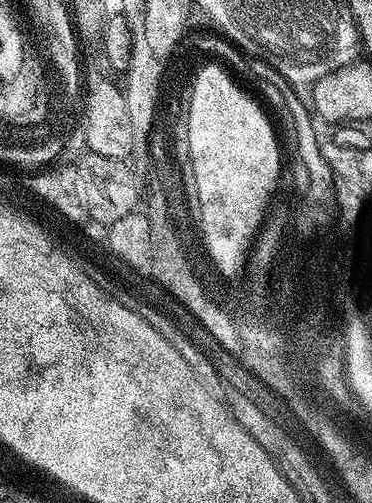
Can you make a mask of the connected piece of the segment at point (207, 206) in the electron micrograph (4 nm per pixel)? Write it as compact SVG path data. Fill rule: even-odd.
M206 67L203 70L203 75L197 76L197 82L195 82L195 93L194 93L194 102L191 103L191 151L195 151L195 180L197 181L197 201L199 202L199 207L204 212L203 213L203 228L205 228L205 241L206 243L211 243L211 255L215 259L219 259L219 265L223 266L228 273L235 272L235 267L245 267L245 264L248 262L248 254L252 249L253 240L256 238L257 232L260 230L261 224L259 222L263 219L263 210L267 207L267 202L271 199L271 194L275 191L275 182L279 179L279 143L275 140L275 131L271 128L271 123L267 120L267 115L250 99L247 95L239 95L239 91L235 87L231 87L233 83L232 76L227 75L223 71L218 71L215 67Z

